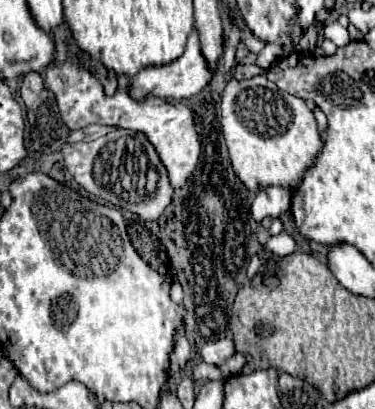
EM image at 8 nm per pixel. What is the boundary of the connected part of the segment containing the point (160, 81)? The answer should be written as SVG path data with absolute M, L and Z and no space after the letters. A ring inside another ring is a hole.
M196 31L190 33L188 37L188 45L186 45L186 51L172 63L168 65L148 65L148 67L142 67L128 83L128 93L132 99L136 101L142 101L146 99L146 95L154 95L154 97L172 97L172 99L186 99L190 95L196 95L198 91L202 91L210 79L214 77L214 71L208 69L204 57L200 55L200 41L198 41L198 35Z

